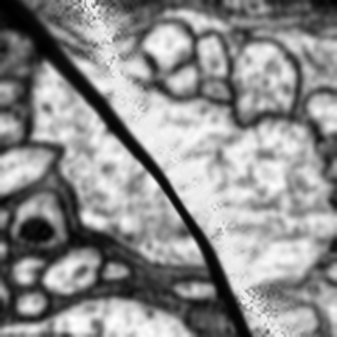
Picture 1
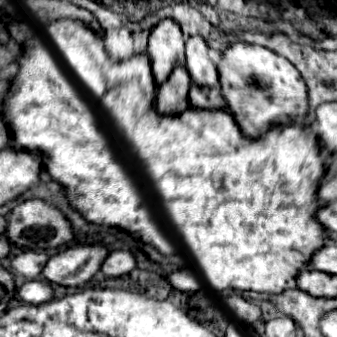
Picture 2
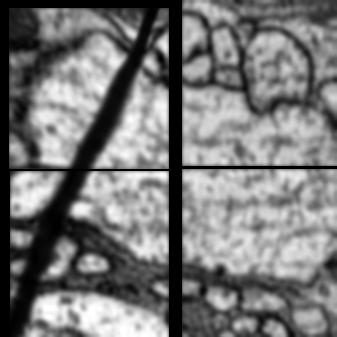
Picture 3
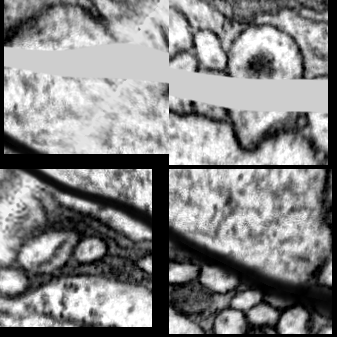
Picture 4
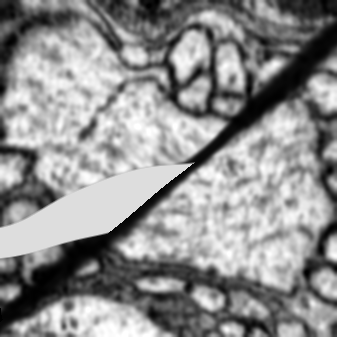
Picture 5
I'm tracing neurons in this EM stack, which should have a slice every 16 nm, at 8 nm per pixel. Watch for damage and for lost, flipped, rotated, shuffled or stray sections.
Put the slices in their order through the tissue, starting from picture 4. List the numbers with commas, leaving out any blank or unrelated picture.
4, 2, 5, 3, 1

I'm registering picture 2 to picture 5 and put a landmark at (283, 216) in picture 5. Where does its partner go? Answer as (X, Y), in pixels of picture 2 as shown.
(274, 239)

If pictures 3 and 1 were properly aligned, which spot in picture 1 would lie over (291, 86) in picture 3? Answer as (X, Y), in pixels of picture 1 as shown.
(277, 100)

